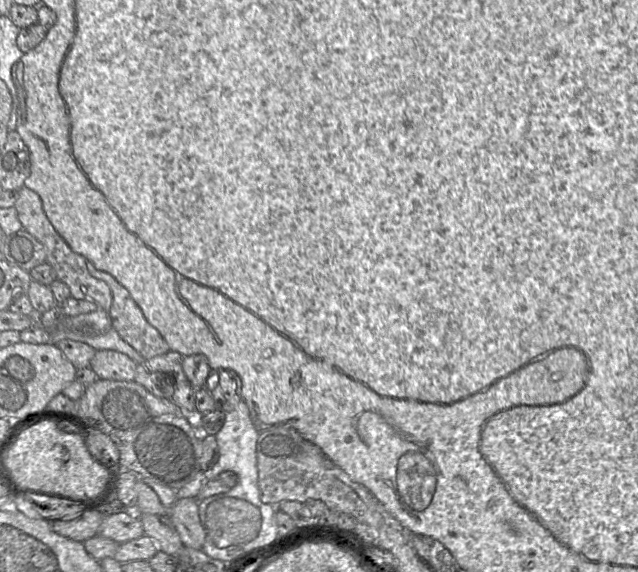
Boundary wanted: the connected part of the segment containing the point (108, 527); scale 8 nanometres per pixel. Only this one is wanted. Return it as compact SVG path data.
M123 511L104 516L98 535L121 544L144 535L140 514L135 511Z

